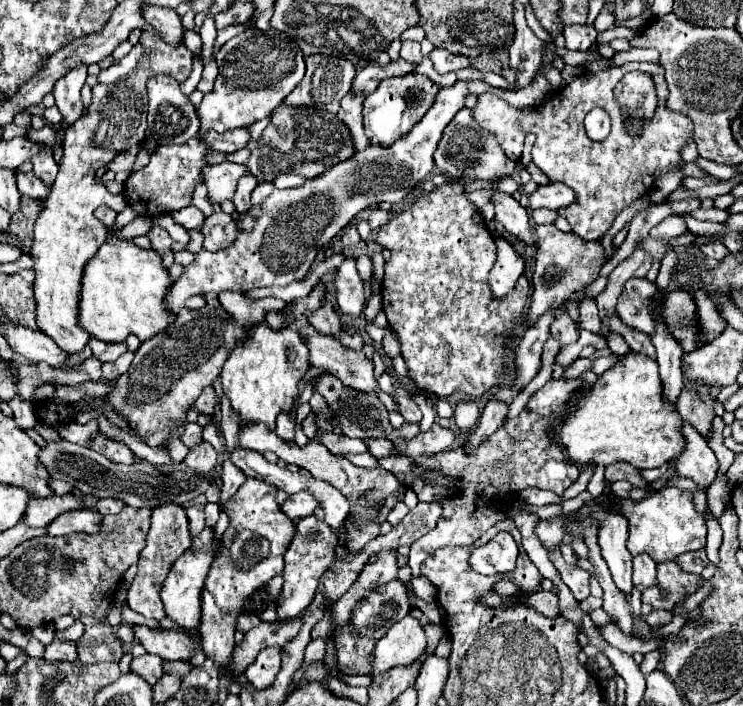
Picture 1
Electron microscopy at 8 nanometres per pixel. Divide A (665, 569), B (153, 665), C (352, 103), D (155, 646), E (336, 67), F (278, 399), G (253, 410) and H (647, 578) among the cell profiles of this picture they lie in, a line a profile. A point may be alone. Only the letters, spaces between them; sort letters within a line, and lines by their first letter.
A
B
C
D
E
F G
H

